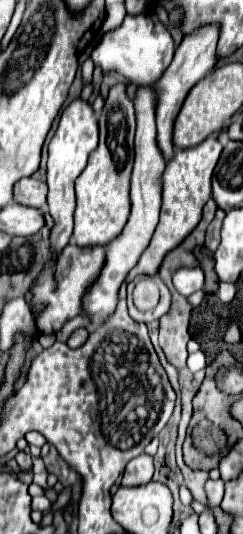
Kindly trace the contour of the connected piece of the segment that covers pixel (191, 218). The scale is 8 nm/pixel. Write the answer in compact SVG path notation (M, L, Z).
M207 138L195 148L177 150L175 156L167 162L163 172L163 206L161 206L161 220L157 224L157 230L151 238L149 248L141 254L137 266L129 272L129 280L137 274L157 274L157 264L161 264L161 256L169 252L169 248L175 248L181 244L181 240L197 226L197 220L201 220L203 204L211 198L211 174L219 160L223 146L217 138Z

